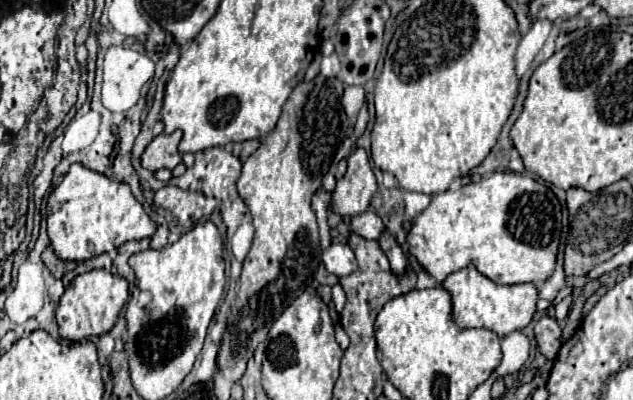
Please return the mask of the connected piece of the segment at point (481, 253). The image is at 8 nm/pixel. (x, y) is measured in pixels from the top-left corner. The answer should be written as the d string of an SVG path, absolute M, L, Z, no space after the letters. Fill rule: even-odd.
M494 172L490 178L470 182L456 192L446 190L434 194L430 206L416 218L408 234L408 242L410 252L418 258L424 270L430 276L434 276L440 284L446 280L448 274L466 266L478 268L496 284L538 284L548 280L554 272L556 252L560 246L560 220L560 202L546 184L540 184L530 176L522 176L516 172Z

